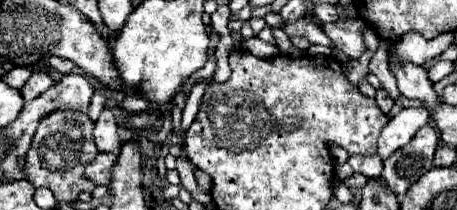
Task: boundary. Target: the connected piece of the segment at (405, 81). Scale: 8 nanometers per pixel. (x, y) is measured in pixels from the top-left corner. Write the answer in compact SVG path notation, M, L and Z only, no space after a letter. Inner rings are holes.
M391 60L389 62L389 70L397 78L397 86L399 86L401 96L421 100L429 108L441 104L437 100L437 94L433 92L433 82L429 82L427 70L423 66L401 64L397 60Z

